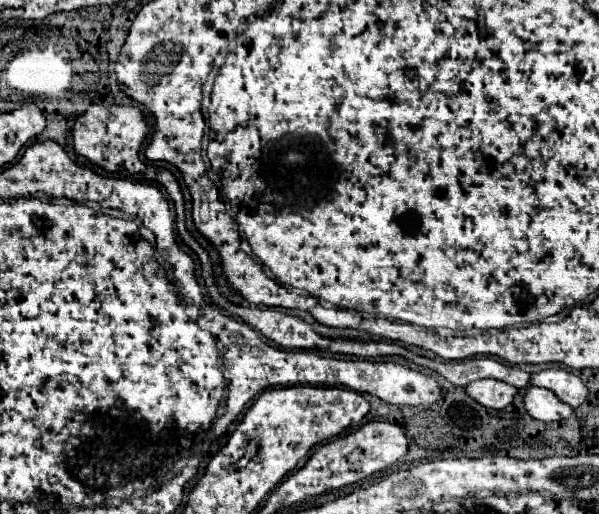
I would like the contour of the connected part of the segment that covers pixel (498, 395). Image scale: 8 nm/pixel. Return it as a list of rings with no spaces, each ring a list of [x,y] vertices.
[[[475,380],[471,384],[467,384],[467,394],[477,400],[481,406],[485,408],[495,408],[495,410],[503,410],[507,408],[515,394],[519,392],[517,388],[513,388],[511,384],[505,384],[501,380]]]

